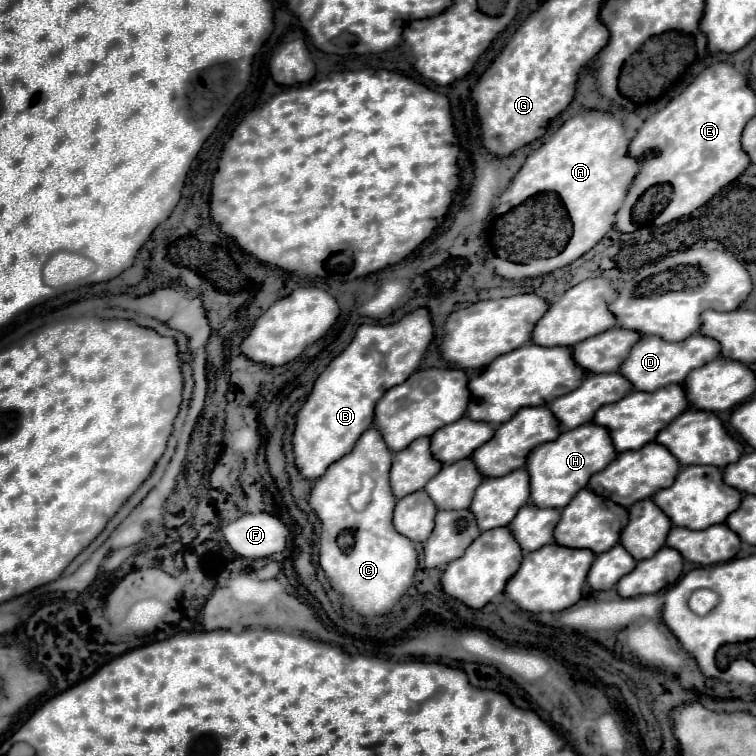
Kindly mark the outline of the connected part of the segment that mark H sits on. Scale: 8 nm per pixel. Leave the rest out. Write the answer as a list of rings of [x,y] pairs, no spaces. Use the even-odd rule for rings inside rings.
[[[594,423],[564,431],[558,439],[538,445],[530,451],[526,461],[526,471],[530,475],[530,503],[534,507],[566,507],[570,499],[588,485],[588,479],[596,471],[602,471],[614,457],[616,451],[612,451],[608,431],[604,431],[604,427],[596,427]]]

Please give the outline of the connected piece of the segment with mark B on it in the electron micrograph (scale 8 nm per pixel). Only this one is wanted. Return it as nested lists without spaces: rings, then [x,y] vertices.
[[[416,309],[404,315],[394,325],[362,325],[356,331],[352,343],[338,357],[334,357],[330,365],[318,375],[318,379],[314,381],[314,389],[310,391],[308,399],[296,413],[292,447],[294,447],[294,465],[300,477],[304,477],[306,481],[316,481],[324,477],[326,469],[354,447],[358,437],[372,425],[376,401],[390,387],[404,383],[418,369],[430,341],[432,341],[432,321],[426,309]]]

